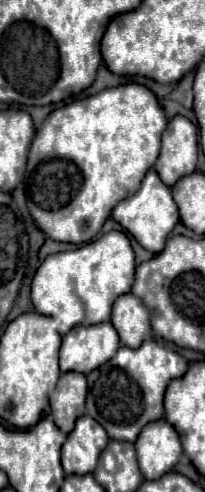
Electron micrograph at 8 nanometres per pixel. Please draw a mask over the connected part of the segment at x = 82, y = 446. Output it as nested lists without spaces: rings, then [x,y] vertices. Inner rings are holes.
[[[84,415],[76,421],[74,431],[68,435],[62,447],[64,473],[92,473],[98,465],[98,457],[108,445],[108,435],[92,417]]]

